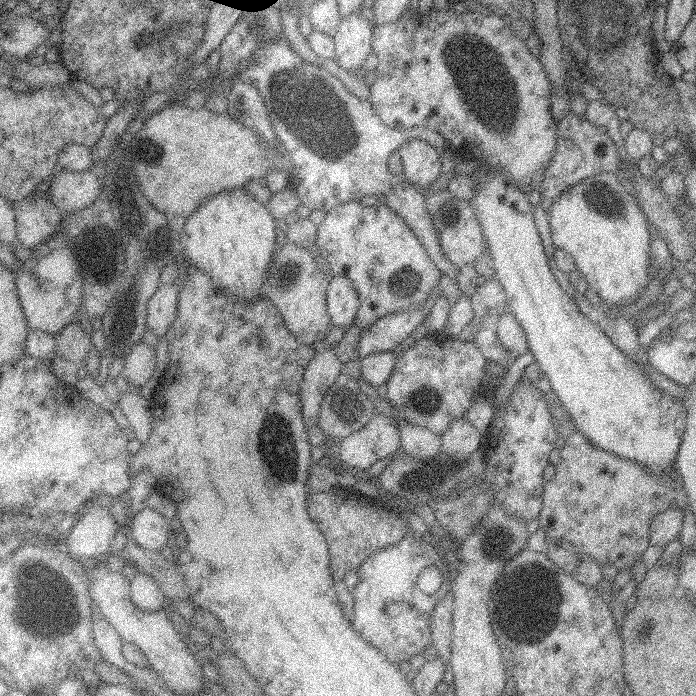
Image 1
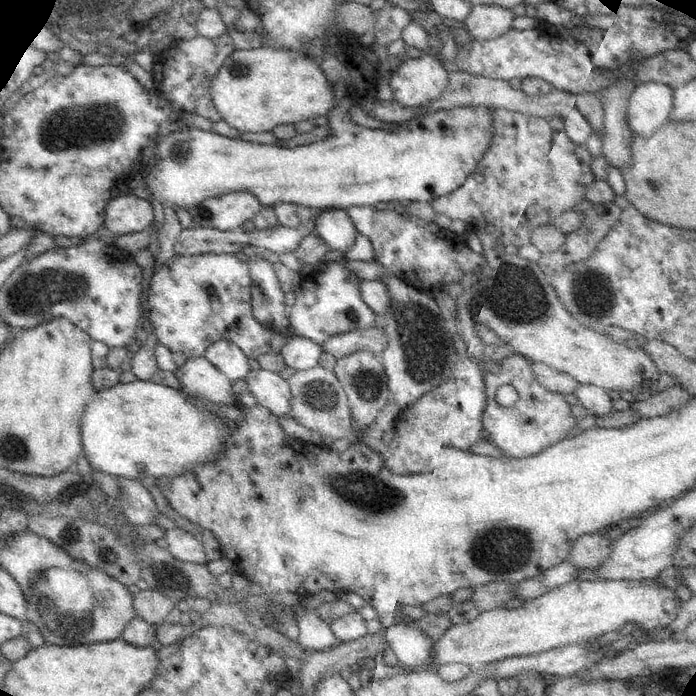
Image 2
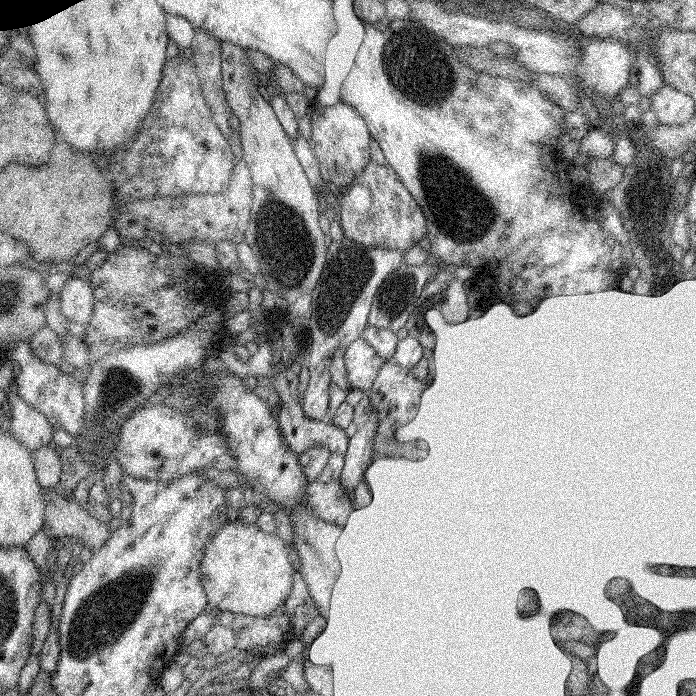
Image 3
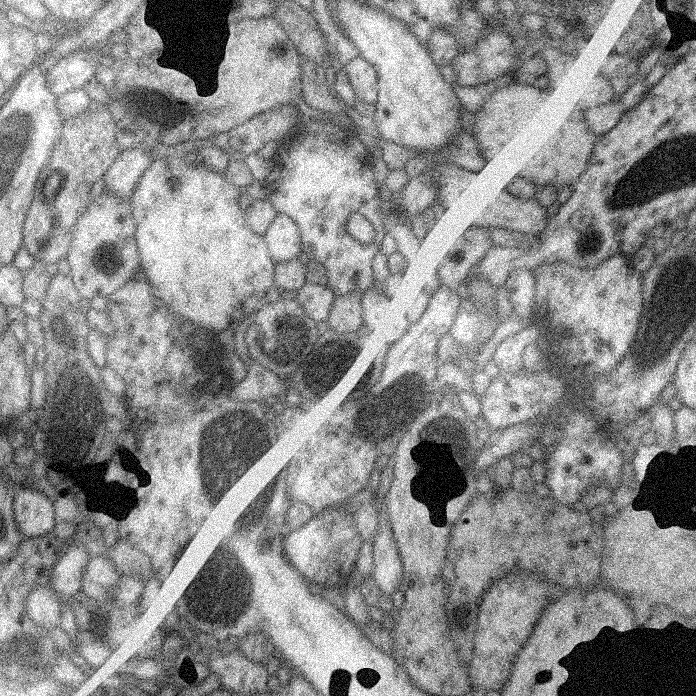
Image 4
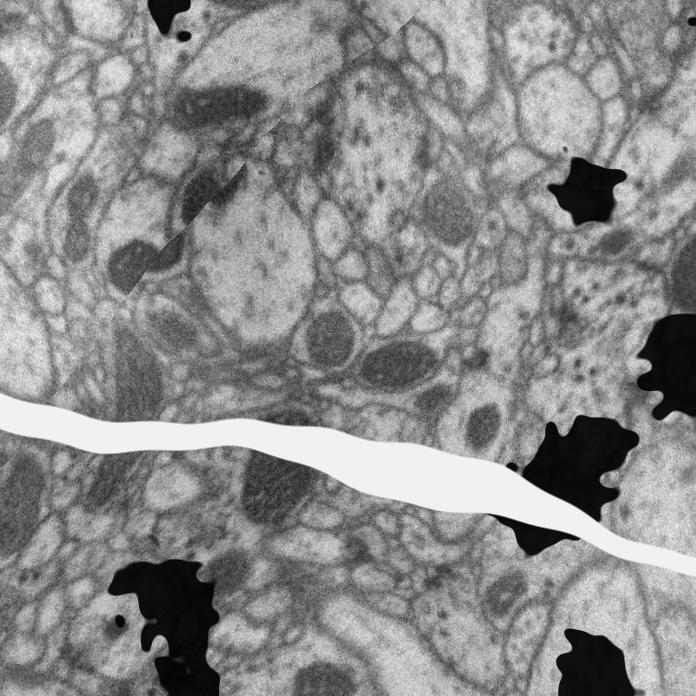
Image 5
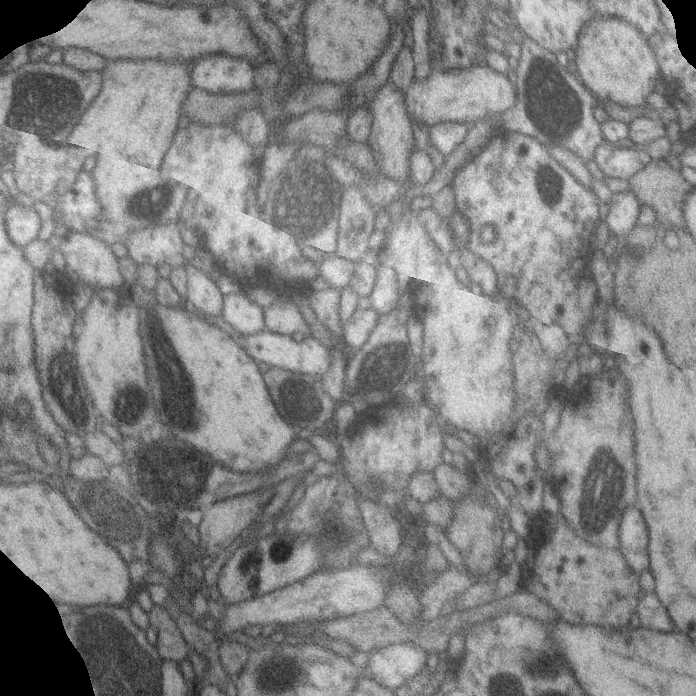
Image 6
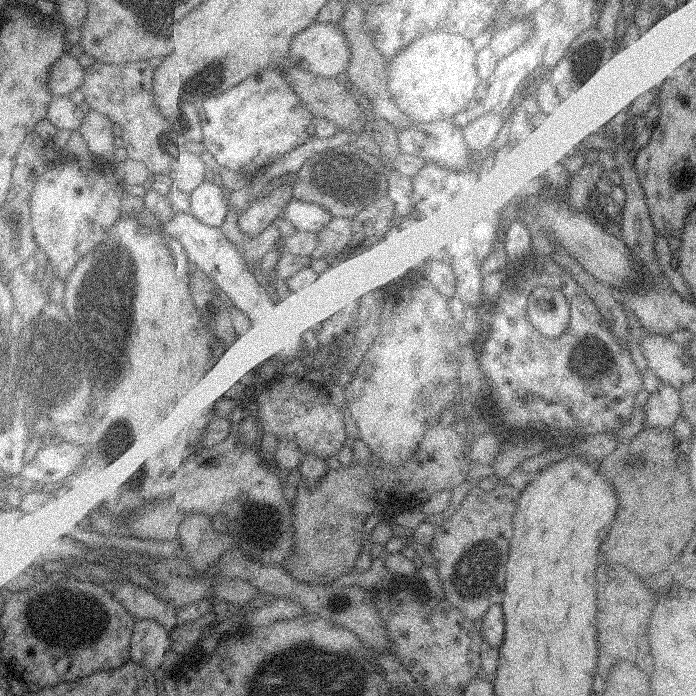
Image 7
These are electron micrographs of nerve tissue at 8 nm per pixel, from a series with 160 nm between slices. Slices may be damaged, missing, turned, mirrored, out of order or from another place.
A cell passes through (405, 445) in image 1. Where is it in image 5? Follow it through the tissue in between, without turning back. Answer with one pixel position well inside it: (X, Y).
(403, 300)

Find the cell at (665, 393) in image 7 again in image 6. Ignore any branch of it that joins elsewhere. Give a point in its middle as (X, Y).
(623, 209)

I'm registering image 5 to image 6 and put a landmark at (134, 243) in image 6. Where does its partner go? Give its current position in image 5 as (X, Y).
(224, 129)

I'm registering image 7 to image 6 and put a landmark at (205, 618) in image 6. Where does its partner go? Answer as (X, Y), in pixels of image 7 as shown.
(10, 511)

